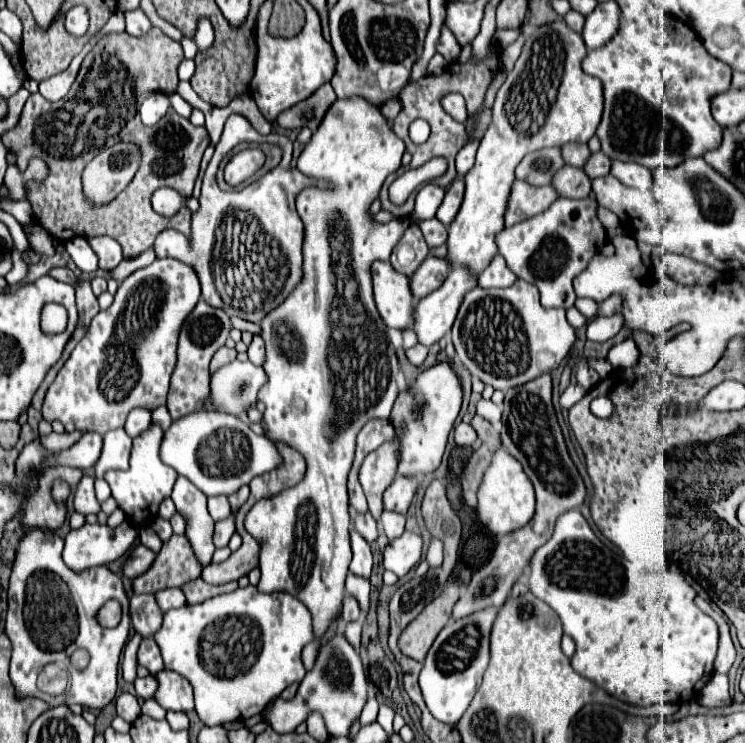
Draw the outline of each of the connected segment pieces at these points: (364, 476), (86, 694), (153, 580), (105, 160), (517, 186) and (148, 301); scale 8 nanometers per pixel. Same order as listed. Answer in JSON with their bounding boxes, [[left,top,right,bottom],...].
[[360,439,400,519],[6,529,130,709],[132,535,200,595],[82,143,140,205],[504,181,558,227],[42,259,200,435]]

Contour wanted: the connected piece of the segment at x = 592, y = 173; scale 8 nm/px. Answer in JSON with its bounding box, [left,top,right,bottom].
[582,151,610,179]

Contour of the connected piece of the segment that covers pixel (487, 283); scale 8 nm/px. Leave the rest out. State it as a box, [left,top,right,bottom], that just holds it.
[478,255,516,287]

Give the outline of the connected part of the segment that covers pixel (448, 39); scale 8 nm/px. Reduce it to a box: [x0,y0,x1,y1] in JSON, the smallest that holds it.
[436,25,460,63]

